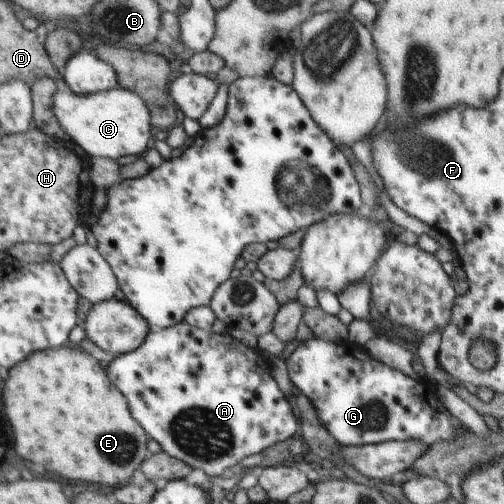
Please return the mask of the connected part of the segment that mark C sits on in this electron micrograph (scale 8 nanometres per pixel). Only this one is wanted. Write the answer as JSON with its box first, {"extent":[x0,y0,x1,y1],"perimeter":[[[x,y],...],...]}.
{"extent":[52,84,152,158],"perimeter":[[[119,84],[114,88],[95,93],[78,94],[60,87],[52,100],[54,122],[66,136],[68,144],[79,146],[91,157],[122,158],[143,155],[150,148],[152,124],[144,100],[130,88]]]}

